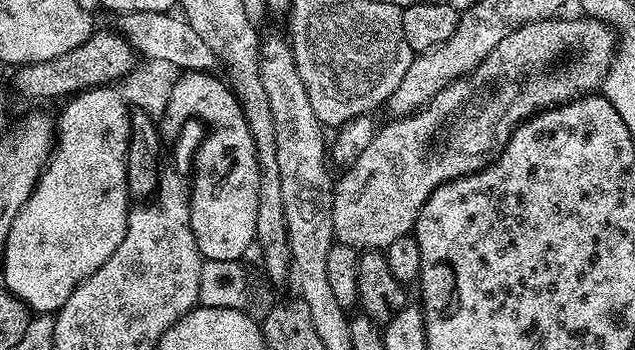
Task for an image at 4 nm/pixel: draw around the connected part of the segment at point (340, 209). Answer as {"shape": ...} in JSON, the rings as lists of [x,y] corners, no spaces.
{"shape":[[[562,18],[541,19],[508,33],[508,37],[504,37],[504,41],[500,41],[474,71],[440,89],[436,97],[414,114],[391,118],[387,127],[379,126],[375,130],[372,141],[368,141],[368,149],[360,152],[357,161],[343,170],[346,172],[342,180],[334,183],[332,225],[334,238],[341,246],[384,249],[392,245],[396,237],[411,234],[424,201],[428,201],[437,187],[483,171],[494,162],[498,152],[504,150],[514,130],[526,119],[533,119],[540,111],[547,111],[559,103],[570,103],[601,88],[615,55],[615,32],[599,19]]]}

